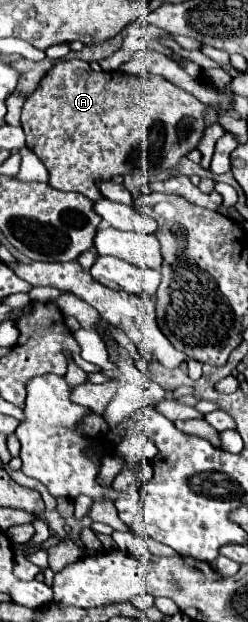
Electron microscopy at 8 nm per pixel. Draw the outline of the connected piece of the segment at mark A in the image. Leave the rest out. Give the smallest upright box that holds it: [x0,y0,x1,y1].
[23,60,217,202]

